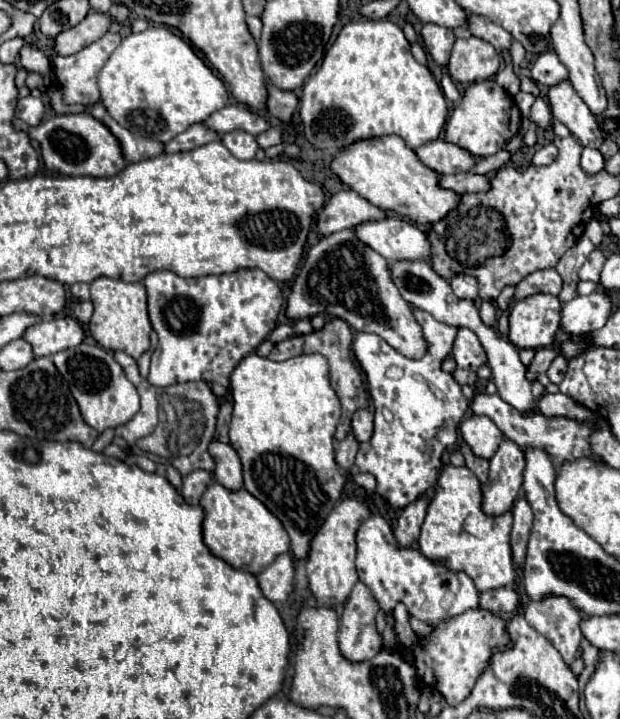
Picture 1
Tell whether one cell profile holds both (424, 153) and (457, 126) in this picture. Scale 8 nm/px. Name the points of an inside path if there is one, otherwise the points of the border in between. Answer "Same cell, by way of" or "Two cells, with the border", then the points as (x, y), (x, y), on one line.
Two cells, with the border (443, 136), (446, 138), (446, 141), (456, 143), (456, 145), (467, 149), (470, 153), (480, 158)

